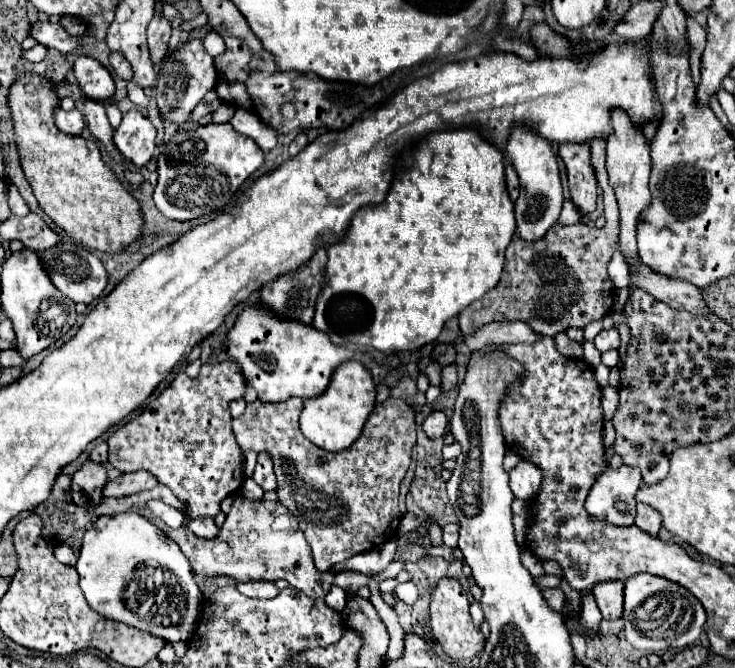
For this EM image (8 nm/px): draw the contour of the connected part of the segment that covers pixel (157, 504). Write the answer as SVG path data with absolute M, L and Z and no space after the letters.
M160 500L148 502L148 508L150 508L156 516L160 516L160 518L166 522L166 526L170 526L170 528L178 528L178 526L184 524L184 514L182 514L180 510L176 510L176 508L160 502Z

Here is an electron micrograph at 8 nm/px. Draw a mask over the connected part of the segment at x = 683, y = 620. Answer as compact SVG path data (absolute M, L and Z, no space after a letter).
M636 574L624 582L624 638L640 652L662 652L666 648L688 648L694 646L702 626L706 622L706 612L698 598L686 588L666 578L652 574Z

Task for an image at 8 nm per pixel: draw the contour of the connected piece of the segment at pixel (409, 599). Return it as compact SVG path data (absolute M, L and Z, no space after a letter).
M404 582L398 584L394 594L398 596L398 600L402 600L404 604L414 604L414 600L418 600L418 588L412 582Z

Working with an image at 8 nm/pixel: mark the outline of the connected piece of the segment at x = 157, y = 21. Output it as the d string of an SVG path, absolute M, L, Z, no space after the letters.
M156 14L148 26L148 48L154 64L160 64L164 60L168 40L170 40L170 22L164 16Z

